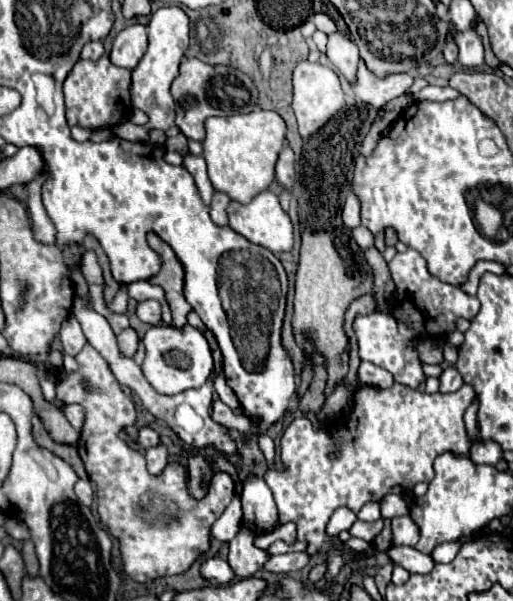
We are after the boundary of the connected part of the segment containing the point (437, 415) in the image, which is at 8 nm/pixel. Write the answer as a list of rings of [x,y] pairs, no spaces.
[[[393,384],[391,388],[379,390],[373,386],[357,386],[353,392],[353,408],[349,414],[343,416],[343,420],[331,422],[331,430],[325,426],[315,426],[309,418],[299,416],[295,418],[281,436],[281,462],[283,470],[267,470],[265,482],[273,492],[273,498],[277,502],[277,516],[279,526],[293,522],[297,526],[297,540],[305,542],[307,554],[325,554],[335,542],[339,542],[337,536],[327,536],[325,526],[331,518],[331,514],[347,506],[353,512],[359,512],[361,506],[367,502],[381,500],[385,494],[399,494],[411,490],[417,482],[431,482],[433,480],[433,462],[439,454],[451,452],[459,458],[469,456],[471,440],[465,432],[463,414],[473,402],[475,392],[467,388],[467,384],[453,394],[427,394],[413,388],[407,388],[403,384]]]

